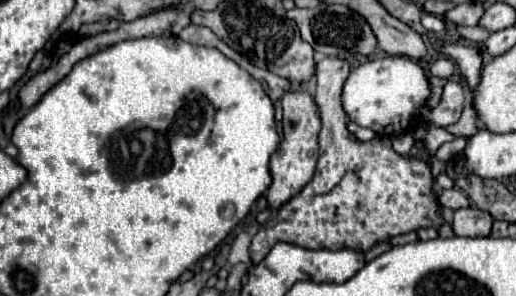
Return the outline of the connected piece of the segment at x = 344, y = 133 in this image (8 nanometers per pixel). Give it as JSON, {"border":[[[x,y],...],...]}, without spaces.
{"border":[[[324,57],[316,67],[318,87],[316,87],[314,99],[316,99],[318,113],[322,119],[322,129],[318,135],[320,157],[318,157],[316,173],[314,173],[314,179],[296,197],[292,197],[286,205],[282,205],[278,215],[274,219],[270,219],[262,227],[262,231],[258,231],[254,235],[252,247],[250,247],[254,265],[260,263],[260,259],[264,259],[268,255],[268,251],[278,241],[294,243],[304,249],[330,249],[330,251],[354,249],[354,251],[364,253],[378,241],[384,241],[384,239],[390,239],[396,235],[404,235],[404,233],[416,231],[420,227],[436,227],[438,229],[444,225],[442,205],[432,191],[434,175],[428,169],[426,161],[410,157],[410,155],[398,155],[388,137],[378,135],[370,143],[360,143],[344,127],[346,113],[342,109],[342,87],[344,87],[346,77],[350,75],[350,69],[352,67],[344,57]]]}

